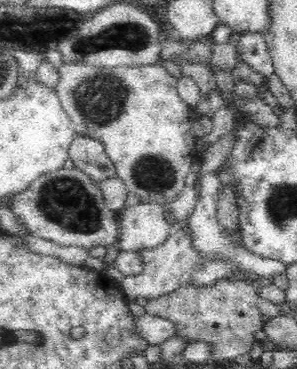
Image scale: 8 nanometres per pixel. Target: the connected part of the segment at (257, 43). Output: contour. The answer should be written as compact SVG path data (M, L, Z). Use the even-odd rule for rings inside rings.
M263 33L241 34L238 45L238 56L242 57L255 71L262 76L261 86L269 90L269 77L274 73L273 60Z

